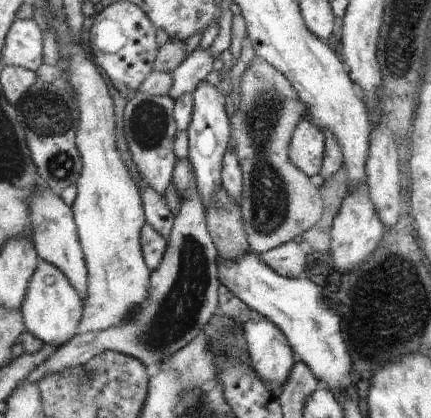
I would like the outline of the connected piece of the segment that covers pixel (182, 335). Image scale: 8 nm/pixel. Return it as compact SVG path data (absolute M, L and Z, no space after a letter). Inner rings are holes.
M194 184L181 196L180 210L173 218L173 227L160 264L151 272L150 296L138 312L132 318L106 330L72 337L24 381L37 384L45 374L84 364L104 351L114 351L138 359L146 368L170 358L198 336L219 309L217 290L221 282L217 275L218 258L219 252L207 229L205 208Z

